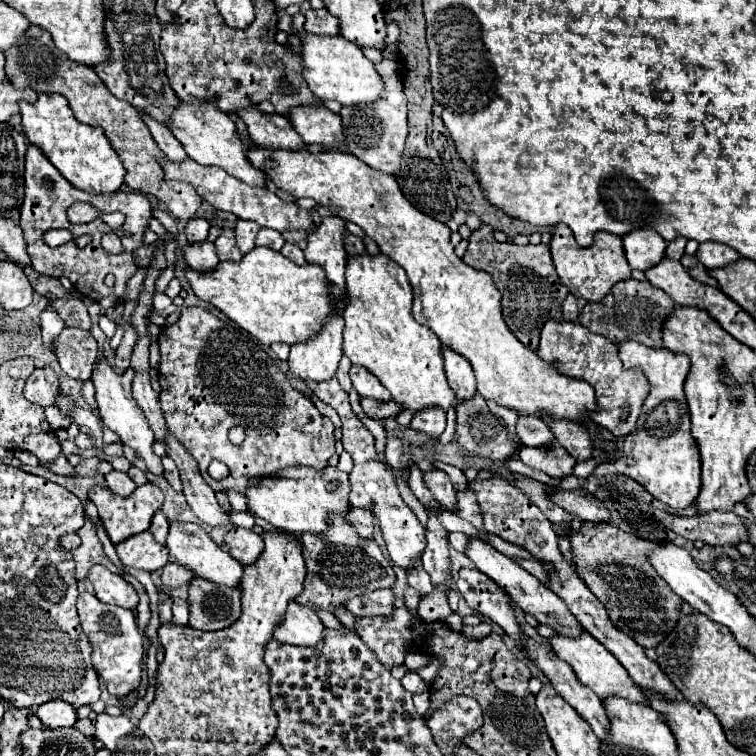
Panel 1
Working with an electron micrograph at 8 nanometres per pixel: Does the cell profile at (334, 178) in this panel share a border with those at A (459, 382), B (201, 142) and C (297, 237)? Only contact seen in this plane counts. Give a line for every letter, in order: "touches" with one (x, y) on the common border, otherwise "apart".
A: touches (468, 363)
B: touches (247, 150)
C: apart

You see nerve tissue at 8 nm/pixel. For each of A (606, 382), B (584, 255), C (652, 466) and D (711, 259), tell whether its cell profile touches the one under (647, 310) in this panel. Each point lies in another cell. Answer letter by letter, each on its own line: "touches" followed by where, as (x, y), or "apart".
A: touches (596, 333)
B: touches (609, 290)
C: touches (640, 342)
D: apart

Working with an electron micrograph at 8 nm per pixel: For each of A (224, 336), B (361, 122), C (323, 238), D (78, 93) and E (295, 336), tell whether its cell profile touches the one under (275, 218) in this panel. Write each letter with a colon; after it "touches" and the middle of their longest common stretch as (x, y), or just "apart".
A: apart
B: apart
C: apart
D: touches (177, 179)
E: apart

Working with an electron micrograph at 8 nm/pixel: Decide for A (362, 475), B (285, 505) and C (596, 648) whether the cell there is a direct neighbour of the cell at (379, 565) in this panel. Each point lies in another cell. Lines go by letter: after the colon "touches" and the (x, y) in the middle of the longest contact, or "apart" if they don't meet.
A: touches (390, 561)
B: touches (327, 524)
C: apart

